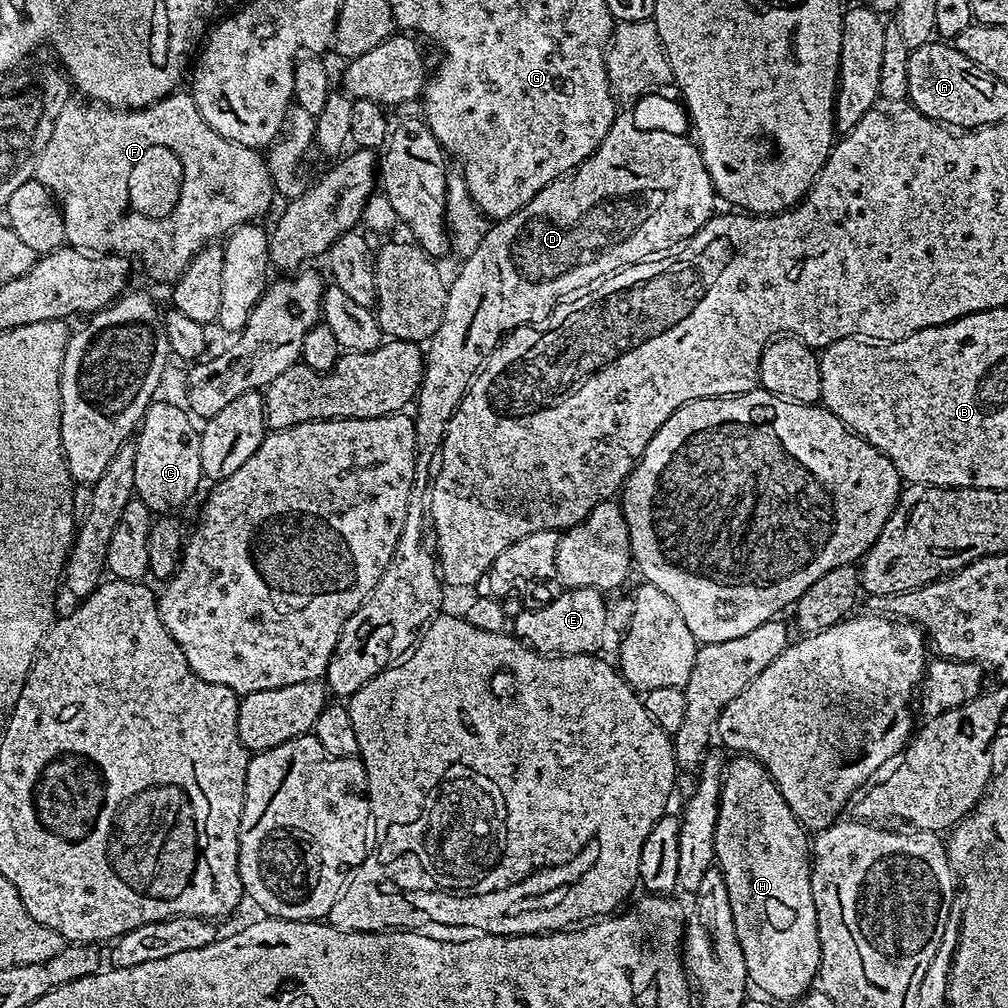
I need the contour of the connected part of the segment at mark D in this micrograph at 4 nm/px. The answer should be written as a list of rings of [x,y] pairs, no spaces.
[[[620,110],[606,138],[590,160],[585,160],[575,172],[550,182],[538,194],[534,194],[534,198],[530,198],[522,210],[510,218],[493,223],[485,231],[482,242],[461,263],[464,265],[460,273],[453,280],[451,277],[442,322],[426,344],[424,376],[414,401],[417,469],[408,499],[406,522],[402,526],[398,546],[394,546],[390,566],[386,566],[382,578],[378,578],[378,586],[374,586],[362,606],[358,606],[358,610],[348,619],[334,646],[334,654],[323,674],[326,687],[333,697],[350,698],[358,689],[366,686],[372,676],[389,667],[394,658],[413,651],[426,625],[441,611],[442,577],[438,571],[438,557],[430,543],[430,517],[426,499],[430,488],[430,472],[424,468],[431,469],[439,457],[450,418],[456,413],[477,372],[483,368],[484,361],[507,333],[526,324],[539,324],[555,310],[557,304],[567,301],[573,294],[593,287],[621,268],[671,253],[677,246],[691,240],[692,235],[707,220],[712,219],[717,211],[716,204],[716,190],[702,162],[700,149],[689,137],[687,140],[679,136],[676,130],[638,130],[632,121],[631,111]]]

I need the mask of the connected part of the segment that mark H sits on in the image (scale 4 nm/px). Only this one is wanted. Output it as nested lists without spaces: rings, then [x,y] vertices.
[[[740,754],[735,759],[722,776],[715,863],[726,878],[726,890],[730,890],[734,930],[746,958],[749,981],[773,1001],[795,1002],[813,987],[820,971],[820,939],[810,886],[810,836],[790,806],[786,806],[786,798],[782,798],[772,775],[751,756]]]

